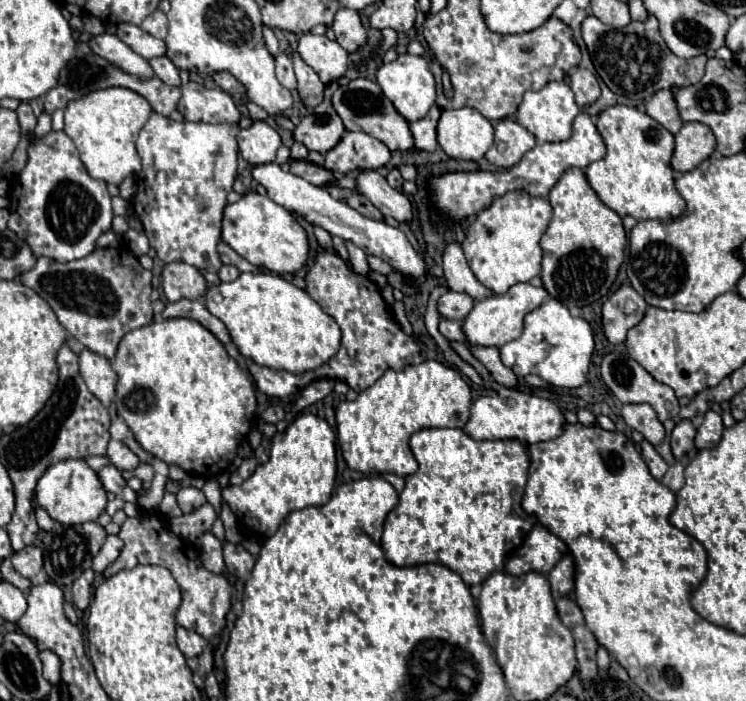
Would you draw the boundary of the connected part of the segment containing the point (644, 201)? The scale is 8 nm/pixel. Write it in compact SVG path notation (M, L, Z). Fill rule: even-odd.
M629 106L605 108L595 126L603 136L607 154L589 164L585 170L587 182L597 192L599 200L615 210L619 216L633 216L635 220L675 218L685 210L685 200L673 186L673 170L669 158L673 154L673 134L645 112Z

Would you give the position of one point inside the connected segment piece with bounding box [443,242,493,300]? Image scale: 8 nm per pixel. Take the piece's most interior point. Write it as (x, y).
(459, 277)

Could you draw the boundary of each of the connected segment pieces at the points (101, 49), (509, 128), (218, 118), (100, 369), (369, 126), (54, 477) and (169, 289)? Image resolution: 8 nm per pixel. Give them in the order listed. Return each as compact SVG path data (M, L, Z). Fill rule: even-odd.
M115 34L93 36L87 44L89 44L91 52L95 52L97 56L103 56L105 60L117 64L119 68L123 68L125 72L129 72L133 76L139 76L139 78L151 78L151 76L155 76L155 72L151 72L151 66L147 64L147 60L141 58L139 54L135 54Z
M507 118L495 126L495 142L485 154L485 158L497 168L511 168L533 146L535 136L523 126L519 126L515 120Z
M189 80L181 86L181 98L177 110L189 122L209 122L209 124L237 124L241 114L231 98L231 94L221 88L205 88Z
M85 348L79 354L79 372L89 392L95 394L105 406L109 406L111 400L115 398L115 384L117 384L117 374L113 372L111 362L105 356Z
M355 78L353 82L347 84L347 90L343 86L339 86L333 92L333 108L339 114L339 118L343 120L347 130L355 130L355 132L365 132L369 136L375 136L377 140L381 140L389 150L411 150L413 148L413 140L411 140L411 132L407 128L407 120L403 120L399 116L399 112L395 112L393 104L383 96L379 84L375 84L373 80L367 78Z
M63 460L45 470L45 474L37 480L35 500L47 514L59 524L81 524L89 520L97 520L107 506L107 494L99 484L97 472L87 466L85 460Z
M183 262L165 264L161 278L161 286L168 302L177 302L181 298L195 300L207 290L207 282L199 274L199 270Z

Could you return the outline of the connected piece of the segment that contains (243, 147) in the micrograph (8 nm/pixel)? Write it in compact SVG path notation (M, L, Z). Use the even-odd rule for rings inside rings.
M255 120L247 130L239 130L237 144L241 156L253 164L269 164L275 160L275 152L281 146L281 138L267 122Z

